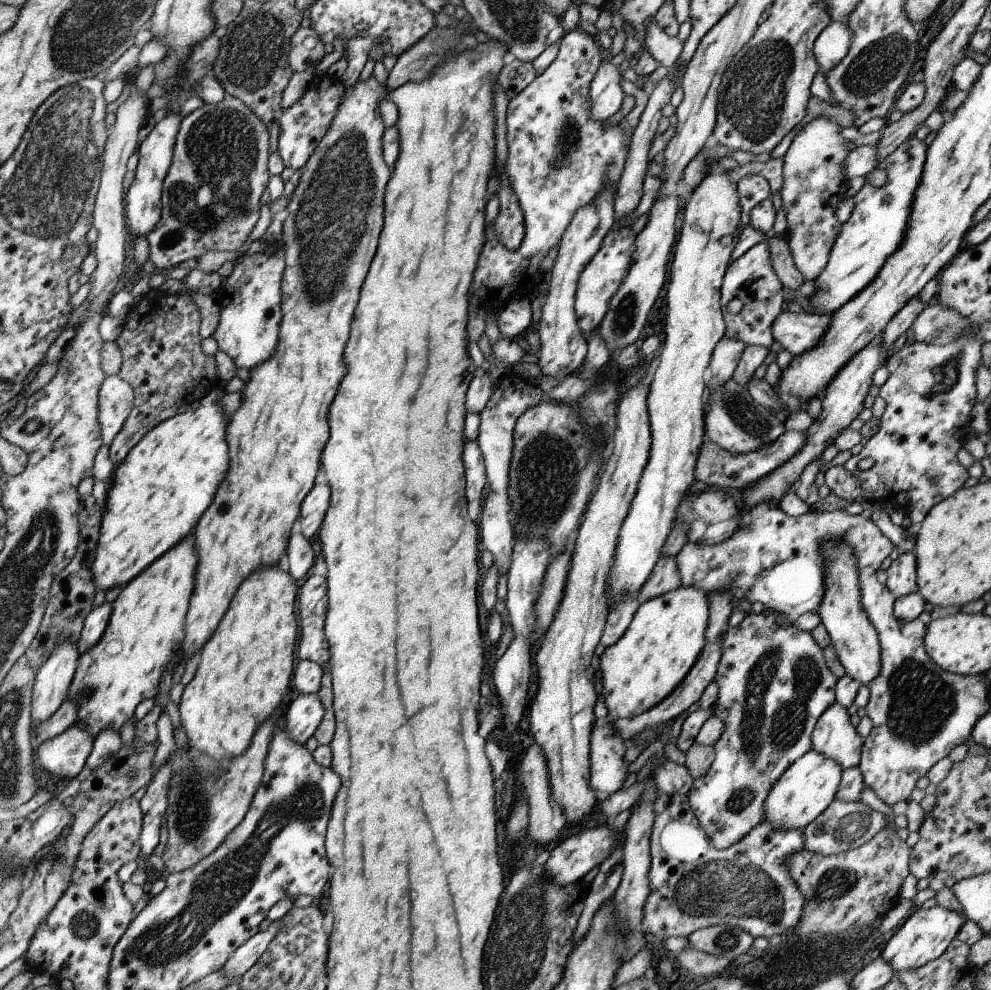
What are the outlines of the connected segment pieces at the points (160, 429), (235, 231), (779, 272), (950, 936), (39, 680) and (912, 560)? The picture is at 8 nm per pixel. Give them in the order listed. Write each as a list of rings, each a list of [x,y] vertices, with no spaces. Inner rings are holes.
[[[216,386],[204,398],[200,399],[197,410],[177,414],[174,418],[155,426],[128,454],[113,472],[113,478],[107,488],[107,501],[102,517],[99,517],[99,537],[95,548],[95,560],[91,571],[95,594],[99,590],[107,592],[112,588],[127,585],[138,574],[148,568],[157,558],[174,548],[190,534],[204,510],[212,504],[216,494],[216,484],[226,470],[226,452],[228,444],[224,438],[228,416],[216,400],[224,390]]]
[[[230,92],[218,104],[204,103],[180,123],[173,159],[161,192],[161,219],[146,234],[149,258],[156,270],[168,272],[184,260],[197,259],[210,251],[234,253],[246,242],[260,216],[260,197],[268,184],[268,129],[245,102]]]
[[[770,235],[767,239],[767,245],[776,276],[784,287],[791,288],[796,293],[806,280],[794,264],[788,243],[784,238]]]
[[[940,905],[926,909],[919,908],[896,930],[880,956],[896,974],[920,968],[944,954],[948,945],[957,937],[957,932],[965,920],[962,909],[951,911]]]
[[[64,641],[37,670],[32,701],[33,728],[47,721],[67,699],[79,658],[78,647]]]
[[[913,551],[898,554],[886,572],[886,586],[896,598],[917,592],[917,560]]]

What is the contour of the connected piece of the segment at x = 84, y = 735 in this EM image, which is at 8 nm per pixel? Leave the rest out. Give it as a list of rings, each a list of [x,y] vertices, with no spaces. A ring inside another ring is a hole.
[[[78,722],[62,734],[46,739],[37,748],[37,764],[46,772],[73,779],[86,772],[87,758],[93,749],[93,734]]]

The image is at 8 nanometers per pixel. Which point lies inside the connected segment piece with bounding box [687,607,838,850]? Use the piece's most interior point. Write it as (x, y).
(773, 683)

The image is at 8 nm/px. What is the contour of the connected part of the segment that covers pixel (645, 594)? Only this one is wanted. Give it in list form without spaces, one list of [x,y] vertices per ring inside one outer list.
[[[660,557],[654,565],[650,576],[639,590],[637,599],[640,604],[676,590],[683,584],[675,557]]]

